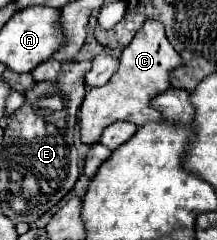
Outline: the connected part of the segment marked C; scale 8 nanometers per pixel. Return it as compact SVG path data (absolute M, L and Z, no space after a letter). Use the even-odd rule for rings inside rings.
M147 20L143 24L143 30L135 34L135 38L127 48L123 48L119 58L119 68L111 76L111 80L101 88L89 88L89 92L85 94L85 100L79 110L81 142L97 144L103 128L119 120L127 120L137 126L161 120L161 114L155 108L151 108L151 100L159 92L165 92L169 88L169 72L181 62L183 60L165 38L163 24L159 24L157 20Z

